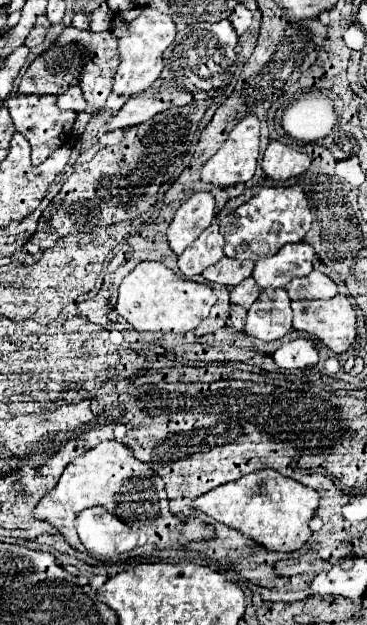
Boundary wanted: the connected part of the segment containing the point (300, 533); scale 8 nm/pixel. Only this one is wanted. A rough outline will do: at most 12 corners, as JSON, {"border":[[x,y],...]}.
{"border":[[275,470],[209,490],[193,508],[267,550],[311,538],[319,494]]}

